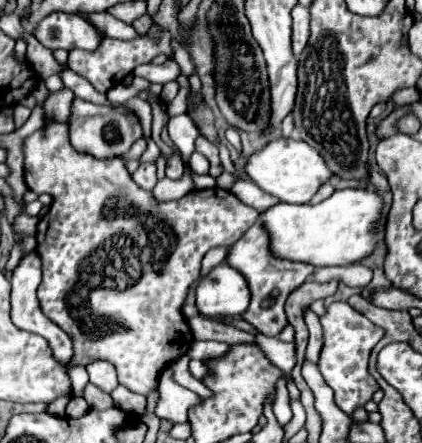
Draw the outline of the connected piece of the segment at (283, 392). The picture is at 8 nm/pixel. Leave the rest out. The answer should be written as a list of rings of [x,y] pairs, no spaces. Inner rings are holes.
[[[285,377],[276,383],[276,399],[273,404],[273,413],[280,425],[285,426],[292,419],[287,382]]]

